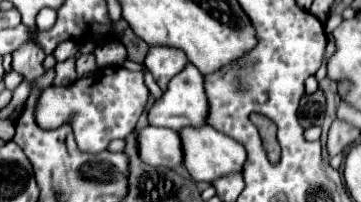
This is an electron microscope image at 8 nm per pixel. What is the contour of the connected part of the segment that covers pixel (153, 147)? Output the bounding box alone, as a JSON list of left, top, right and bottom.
[136,125,182,169]

